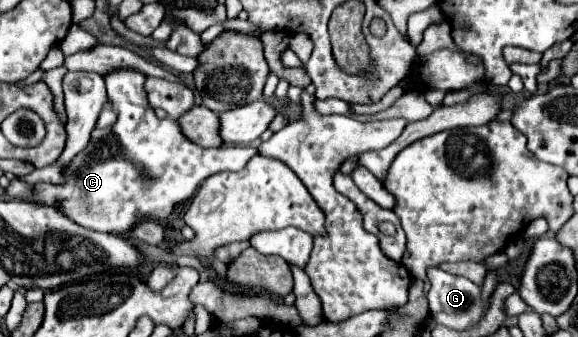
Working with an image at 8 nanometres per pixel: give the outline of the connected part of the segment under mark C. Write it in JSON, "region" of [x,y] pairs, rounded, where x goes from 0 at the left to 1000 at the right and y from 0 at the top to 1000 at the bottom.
{"region":[[[208,205],[197,211],[194,223],[183,223],[183,264],[187,264],[187,294],[204,318],[204,353],[194,377],[183,383],[163,383],[159,412],[152,418],[152,436],[125,472],[118,490],[118,507],[111,507],[114,543],[93,549],[93,543],[59,543],[55,549],[55,579],[45,591],[31,591],[42,602],[55,608],[76,608],[76,614],[97,614],[111,644],[125,650],[128,662],[176,685],[176,691],[197,691],[211,697],[228,685],[246,650],[263,650],[263,656],[280,656],[298,638],[301,614],[329,591],[336,567],[346,555],[353,531],[363,519],[384,513],[384,507],[415,507],[422,490],[439,466],[446,448],[436,430],[419,430],[419,436],[401,436],[401,430],[384,430],[374,442],[353,442],[339,424],[332,424],[311,383],[308,359],[298,353],[273,353],[266,341],[266,323],[256,306],[253,270],[249,270],[249,223],[232,205]]]}

